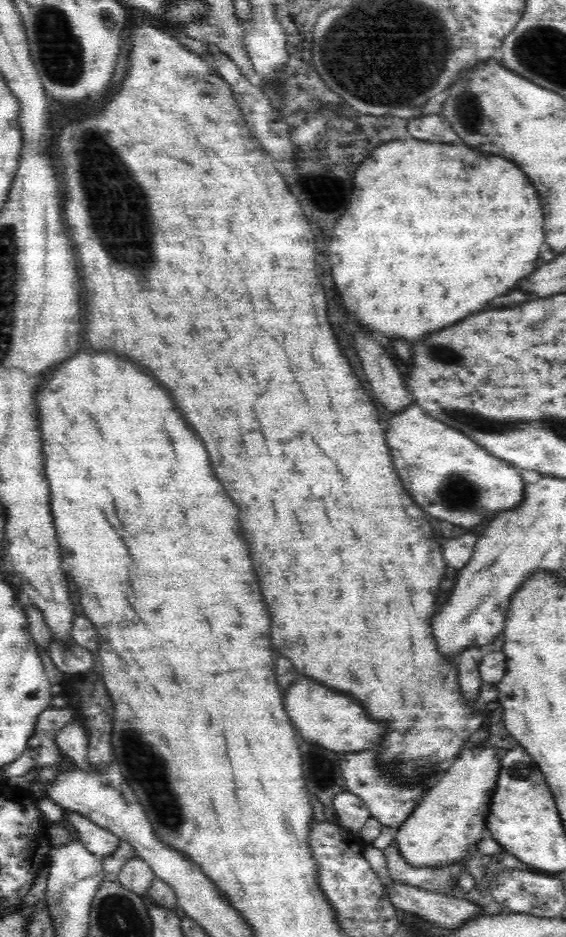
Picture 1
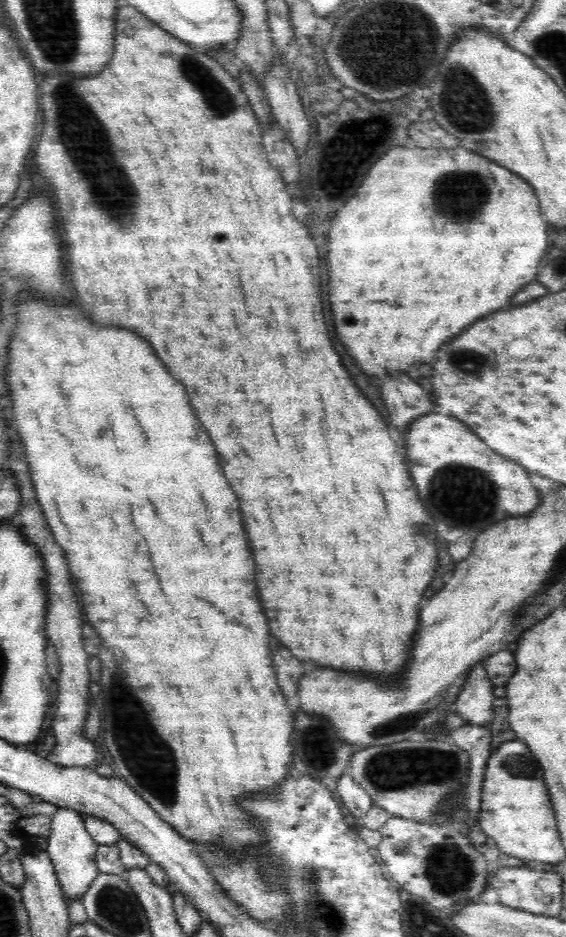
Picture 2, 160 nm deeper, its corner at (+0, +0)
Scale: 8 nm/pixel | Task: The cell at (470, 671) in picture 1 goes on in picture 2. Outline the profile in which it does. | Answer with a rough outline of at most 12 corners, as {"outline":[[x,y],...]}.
{"outline":[[471,664],[452,711],[468,725],[494,720],[495,687]]}

